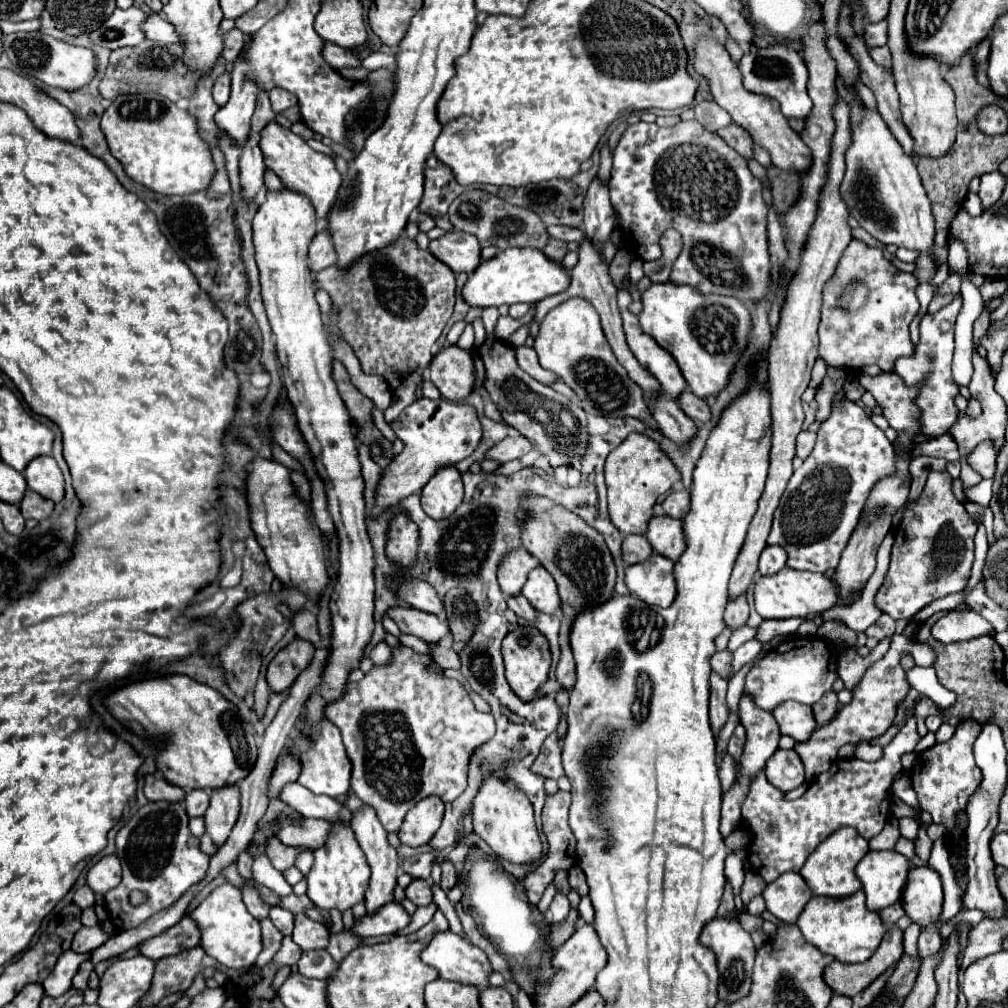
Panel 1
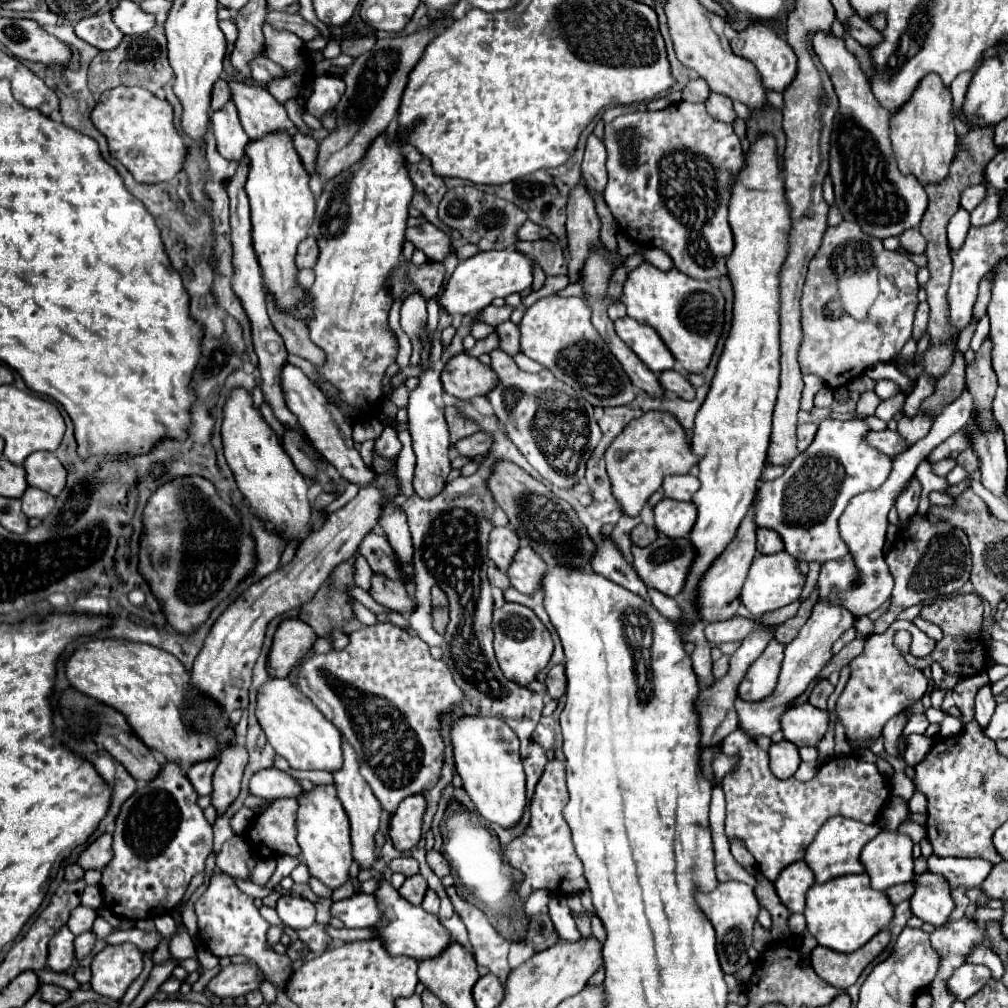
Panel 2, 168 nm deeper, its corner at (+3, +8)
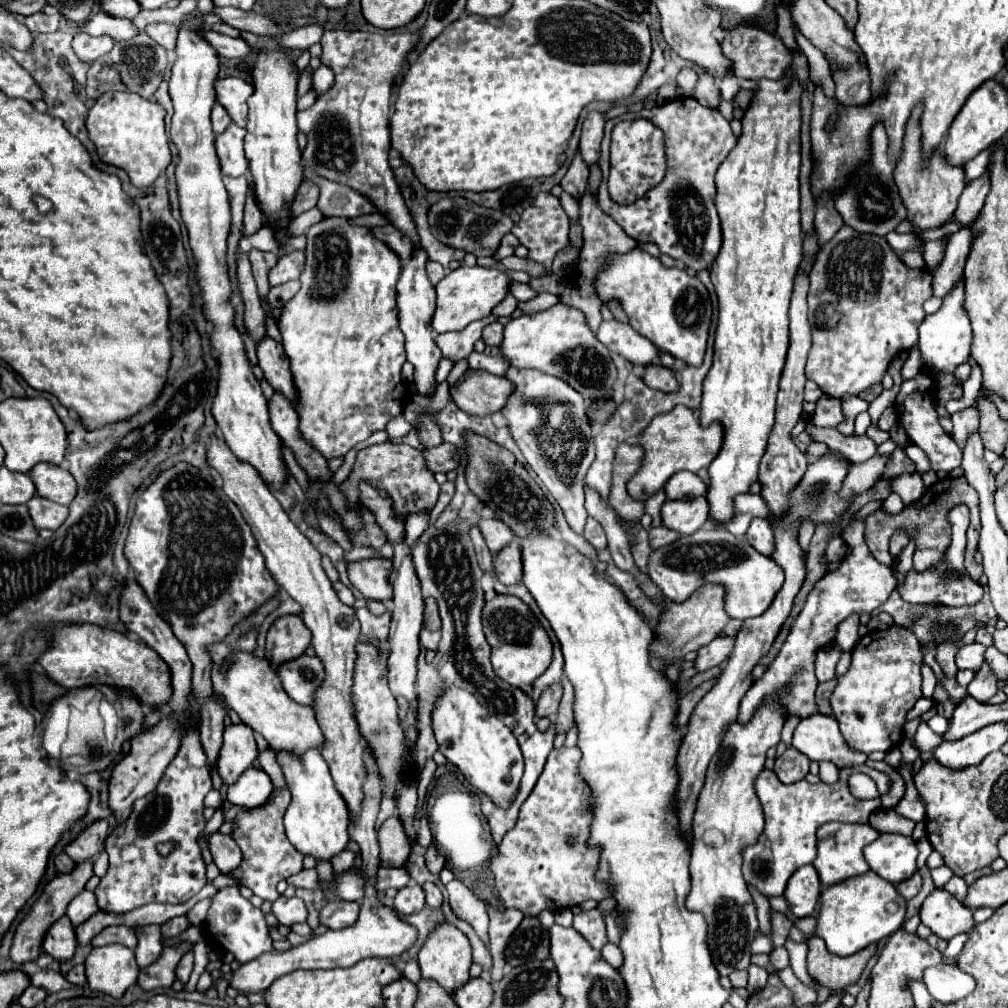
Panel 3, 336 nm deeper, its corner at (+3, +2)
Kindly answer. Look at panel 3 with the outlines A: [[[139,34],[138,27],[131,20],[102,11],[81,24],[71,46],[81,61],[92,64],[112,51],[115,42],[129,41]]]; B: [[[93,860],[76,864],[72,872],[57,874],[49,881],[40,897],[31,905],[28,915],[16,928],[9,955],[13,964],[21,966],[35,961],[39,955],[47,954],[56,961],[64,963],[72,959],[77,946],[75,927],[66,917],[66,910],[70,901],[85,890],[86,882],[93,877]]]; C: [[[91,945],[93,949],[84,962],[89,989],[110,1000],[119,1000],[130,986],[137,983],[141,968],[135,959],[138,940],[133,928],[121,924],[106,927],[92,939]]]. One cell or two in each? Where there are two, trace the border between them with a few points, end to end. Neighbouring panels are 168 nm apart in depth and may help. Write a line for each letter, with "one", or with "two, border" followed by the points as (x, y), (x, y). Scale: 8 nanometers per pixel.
A: two, border (78, 31), (93, 35), (106, 34), (115, 41)
B: two, border (65, 914), (43, 936), (41, 943), (43, 953)
C: two, border (93, 948), (117, 942), (134, 950)

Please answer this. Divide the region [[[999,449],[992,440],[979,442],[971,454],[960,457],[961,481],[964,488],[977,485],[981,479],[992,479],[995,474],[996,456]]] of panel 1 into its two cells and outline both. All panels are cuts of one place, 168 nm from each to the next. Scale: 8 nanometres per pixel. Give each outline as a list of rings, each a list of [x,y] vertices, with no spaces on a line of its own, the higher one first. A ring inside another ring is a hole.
[[[992,440],[979,442],[968,457],[969,466],[979,474],[982,479],[992,479],[995,474],[996,456],[999,449]]]
[[[962,455],[960,457],[960,464],[961,464],[961,481],[963,482],[964,488],[970,488],[971,486],[977,485],[982,479],[982,477],[974,471],[968,463],[968,455]]]

